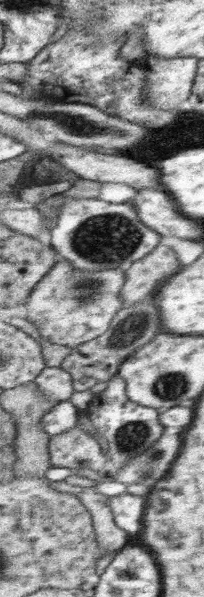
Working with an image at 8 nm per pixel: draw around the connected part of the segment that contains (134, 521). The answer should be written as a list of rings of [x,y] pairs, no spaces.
[[[125,493],[111,499],[110,506],[114,511],[114,521],[123,531],[131,533],[133,538],[143,530],[143,515],[147,507],[147,496],[135,496]]]

